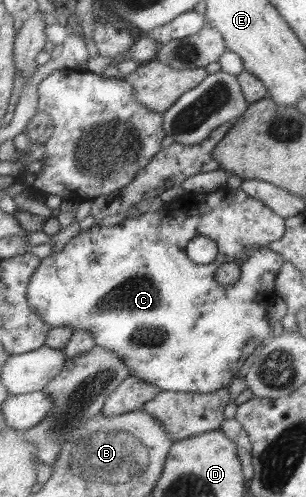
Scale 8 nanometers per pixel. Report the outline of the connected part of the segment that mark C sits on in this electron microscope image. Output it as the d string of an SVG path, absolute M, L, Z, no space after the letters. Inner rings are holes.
M221 187L209 193L198 194L197 192L184 192L175 200L164 203L157 211L149 211L135 216L123 218L113 227L103 227L97 223L86 230L81 230L73 236L53 256L44 257L35 273L28 281L27 300L33 311L40 314L45 323L53 327L71 327L73 330L88 331L93 336L95 345L112 351L128 369L128 375L137 377L141 381L154 385L161 391L209 393L217 389L227 388L232 377L236 376L239 367L245 359L252 357L263 342L271 335L272 328L267 320L267 307L275 303L278 295L274 289L275 276L284 262L284 259L275 251L268 250L268 243L282 237L284 232L284 220L269 209L258 199L249 197L240 189L230 190ZM205 235L216 243L218 252L213 261L207 264L196 264L191 262L185 255L185 245L192 237ZM221 263L235 263L239 266L239 278L229 287L221 287L213 278L215 269Z

